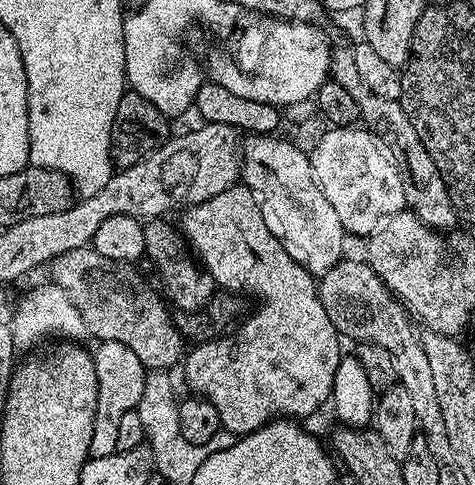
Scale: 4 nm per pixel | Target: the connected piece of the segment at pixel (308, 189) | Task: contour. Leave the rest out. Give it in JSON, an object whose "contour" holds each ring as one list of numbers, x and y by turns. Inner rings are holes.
{"contour":[[252,135,242,145,242,184,254,195,258,203,258,211,262,211,262,219,266,227,270,227,270,235,282,243,286,255,294,259,307,273,319,279,328,273,345,256,344,240,346,234,334,207,330,207,330,199,322,195,312,170,312,158,296,145,283,141,280,135]]}

